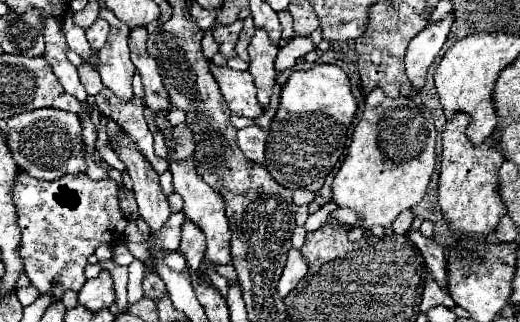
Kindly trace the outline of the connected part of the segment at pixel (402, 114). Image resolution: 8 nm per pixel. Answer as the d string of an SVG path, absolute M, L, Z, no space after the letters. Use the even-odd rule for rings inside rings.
M379 87L373 89L365 99L365 113L353 131L345 161L333 179L333 201L339 207L355 209L361 215L359 223L365 229L373 225L391 227L391 223L401 211L411 209L423 199L435 169L435 143L437 143L437 127L433 113L427 105L423 105L419 97L389 99Z

